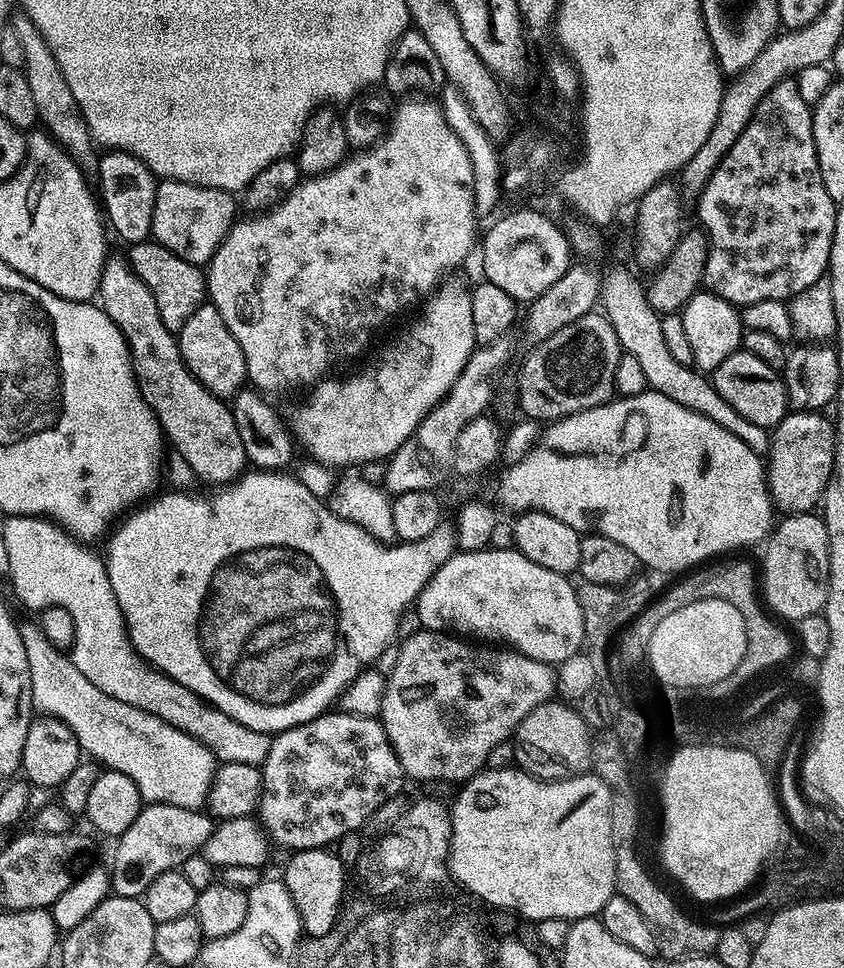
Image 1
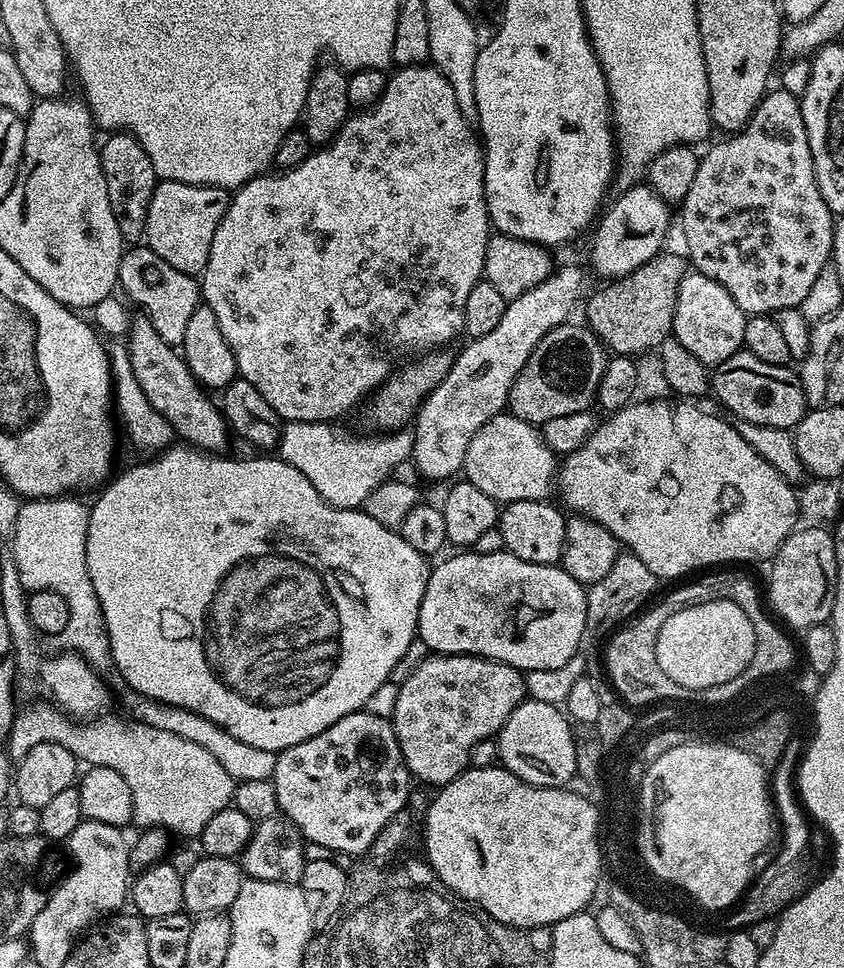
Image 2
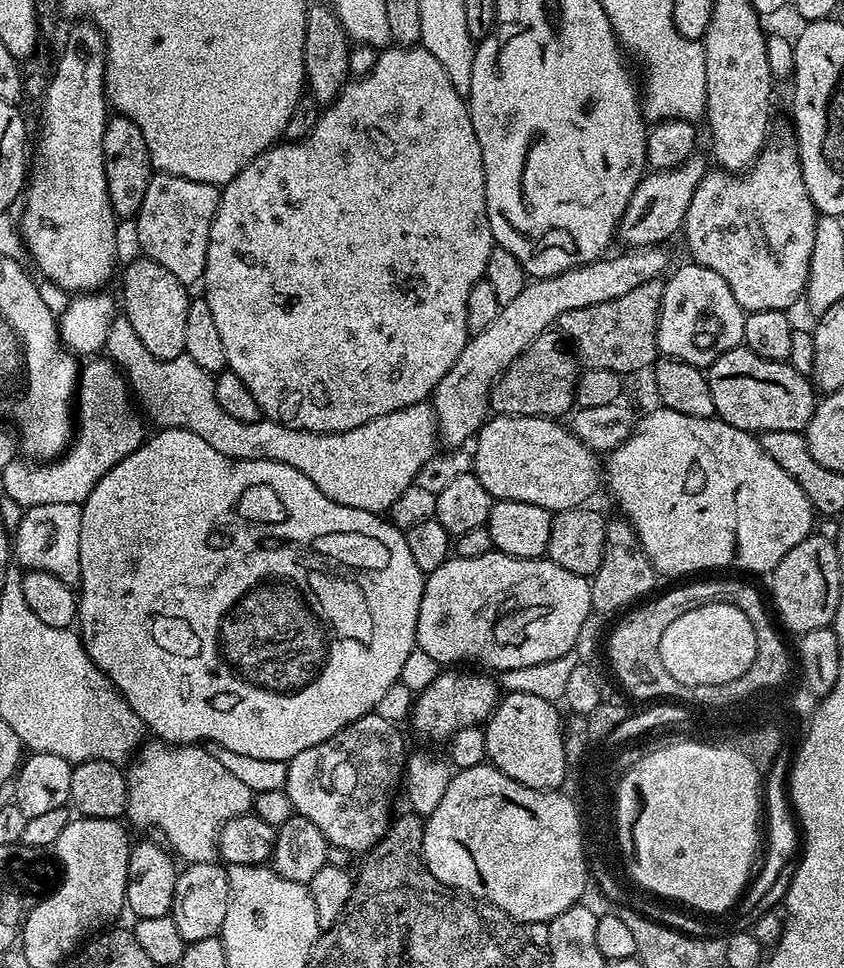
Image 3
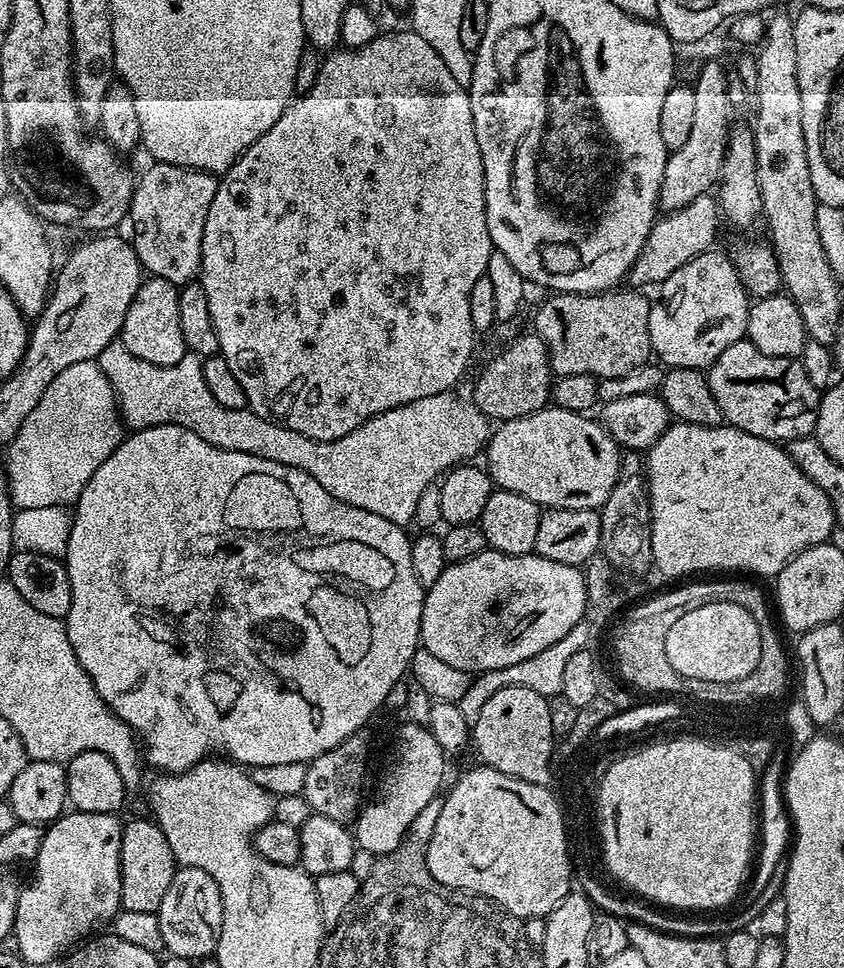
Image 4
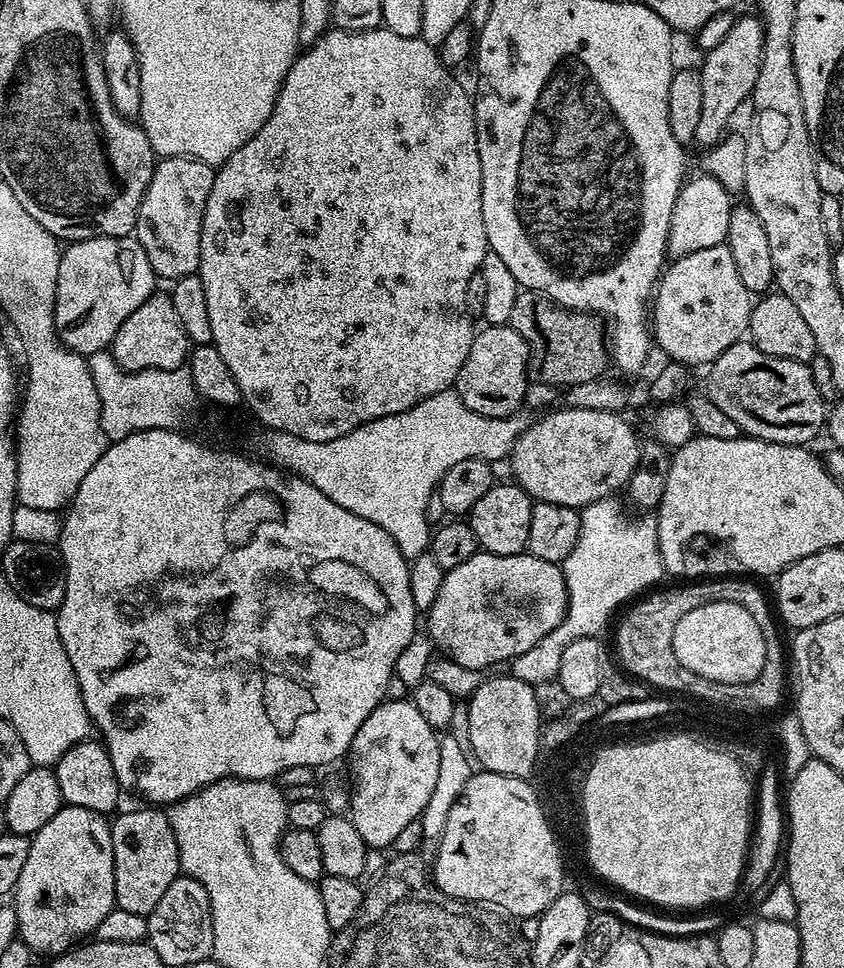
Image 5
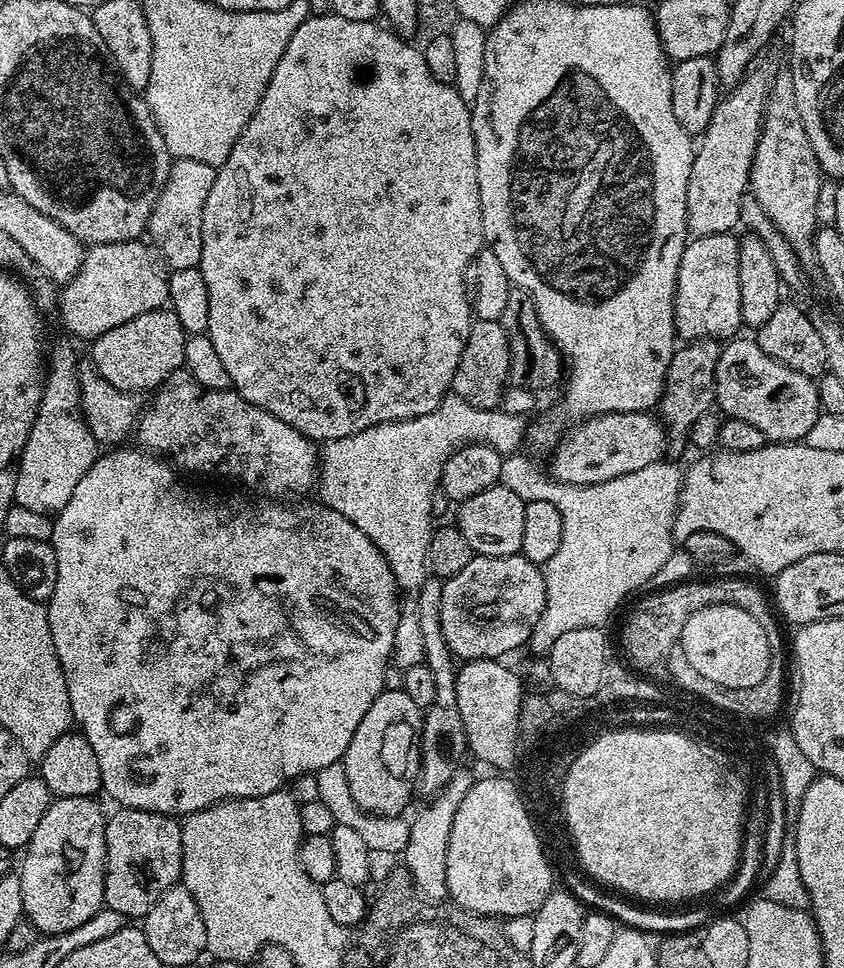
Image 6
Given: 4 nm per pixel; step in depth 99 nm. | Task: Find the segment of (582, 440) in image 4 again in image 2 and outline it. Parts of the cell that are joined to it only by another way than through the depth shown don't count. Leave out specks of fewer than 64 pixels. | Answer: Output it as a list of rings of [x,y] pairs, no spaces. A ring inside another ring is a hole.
[[[499,414],[474,436],[466,450],[462,476],[482,494],[501,505],[519,500],[548,500],[558,476],[558,456],[546,444],[541,429],[511,414]]]

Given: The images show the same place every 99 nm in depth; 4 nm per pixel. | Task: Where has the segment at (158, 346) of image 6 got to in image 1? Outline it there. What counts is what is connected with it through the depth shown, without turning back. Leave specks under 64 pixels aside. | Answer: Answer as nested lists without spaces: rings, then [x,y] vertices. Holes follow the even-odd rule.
[[[151,238],[143,240],[141,244],[131,245],[127,251],[128,265],[138,279],[146,282],[150,294],[154,294],[154,302],[158,302],[158,314],[162,314],[166,330],[180,333],[182,326],[186,326],[186,321],[190,319],[190,314],[194,314],[194,310],[205,303],[208,291],[205,269],[201,265],[186,262],[186,258],[178,258],[178,254],[166,250],[166,246],[157,244]]]

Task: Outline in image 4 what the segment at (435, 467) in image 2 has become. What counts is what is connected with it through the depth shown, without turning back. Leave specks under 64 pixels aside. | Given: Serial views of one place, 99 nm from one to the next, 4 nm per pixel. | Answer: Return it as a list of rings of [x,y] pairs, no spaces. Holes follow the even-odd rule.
[[[711,195],[699,196],[690,202],[690,206],[676,212],[661,215],[652,226],[652,232],[646,238],[646,246],[638,254],[634,266],[629,270],[626,280],[633,289],[647,289],[647,284],[659,286],[664,283],[678,266],[686,266],[690,258],[709,251],[716,240],[716,227],[722,224],[722,213],[717,201]]]

